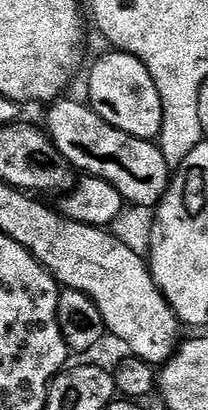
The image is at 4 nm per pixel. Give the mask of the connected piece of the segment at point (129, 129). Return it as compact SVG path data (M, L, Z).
M109 50L109 55L104 55L92 67L88 75L88 95L92 110L106 120L110 125L122 129L122 133L130 133L139 139L155 140L161 129L164 128L164 110L162 109L162 97L158 97L158 85L154 85L154 77L138 61L138 57L128 54L127 51Z

